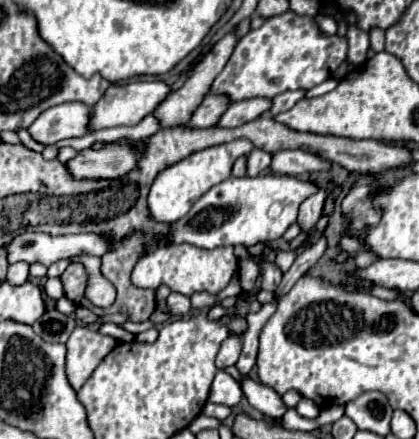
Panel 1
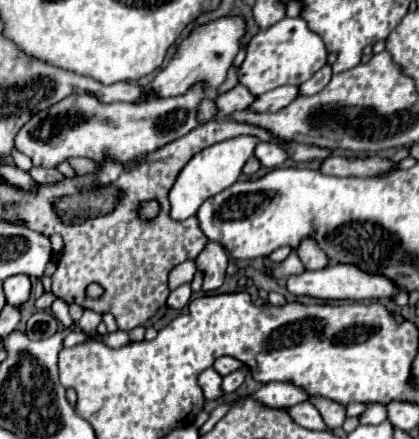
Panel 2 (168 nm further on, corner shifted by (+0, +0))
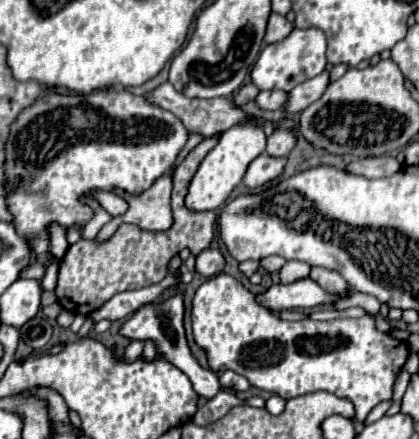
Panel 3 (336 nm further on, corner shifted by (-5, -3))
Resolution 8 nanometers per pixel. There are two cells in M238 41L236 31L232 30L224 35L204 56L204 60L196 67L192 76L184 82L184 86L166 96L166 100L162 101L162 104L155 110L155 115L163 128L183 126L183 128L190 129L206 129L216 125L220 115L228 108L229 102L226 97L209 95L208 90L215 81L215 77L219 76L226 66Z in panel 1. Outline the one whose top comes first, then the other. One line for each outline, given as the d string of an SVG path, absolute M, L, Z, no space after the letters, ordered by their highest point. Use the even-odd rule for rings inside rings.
M232 30L227 35L224 35L224 37L210 49L210 52L204 56L204 60L196 67L192 76L184 82L184 86L166 96L166 100L162 101L162 104L155 110L155 115L160 120L160 124L163 125L163 128L183 126L183 124L187 124L188 120L191 120L192 113L195 112L200 102L204 100L204 96L207 96L212 82L215 81L215 77L219 76L219 73L221 73L224 66L226 66L238 41L236 31Z
M207 94L192 113L191 120L183 124L183 128L206 129L215 126L228 106L229 102L226 97Z

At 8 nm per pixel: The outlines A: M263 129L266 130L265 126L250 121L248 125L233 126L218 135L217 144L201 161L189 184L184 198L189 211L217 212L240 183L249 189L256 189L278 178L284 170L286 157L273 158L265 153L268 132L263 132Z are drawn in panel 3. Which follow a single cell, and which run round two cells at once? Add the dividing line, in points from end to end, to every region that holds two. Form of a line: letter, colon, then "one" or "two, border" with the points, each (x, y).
A: two, border (264, 151), (246, 168), (241, 180), (242, 182)

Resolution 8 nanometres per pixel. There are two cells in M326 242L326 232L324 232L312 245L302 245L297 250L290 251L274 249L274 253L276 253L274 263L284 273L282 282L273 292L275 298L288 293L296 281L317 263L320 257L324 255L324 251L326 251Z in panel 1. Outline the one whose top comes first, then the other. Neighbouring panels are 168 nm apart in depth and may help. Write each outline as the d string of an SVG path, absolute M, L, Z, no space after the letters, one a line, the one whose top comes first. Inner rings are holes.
M326 232L319 236L318 240L312 245L306 245L303 252L300 252L295 261L292 262L290 269L284 273L282 277L282 282L276 287L273 292L275 298L279 295L284 295L288 293L290 289L294 286L296 281L300 279L302 275L305 275L307 271L317 263L317 261L324 255L324 251L327 248Z
M306 245L300 246L297 250L290 251L274 249L274 253L276 253L276 260L274 261L274 263L278 266L278 269L280 269L282 273L286 273L286 271L290 269L292 262L295 261L295 257L297 257L300 252L303 252L304 248L306 248Z

